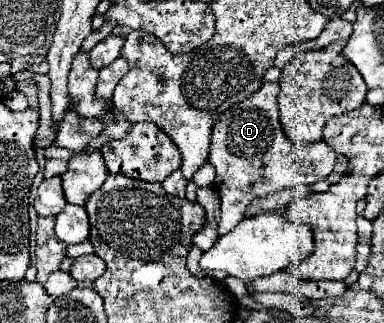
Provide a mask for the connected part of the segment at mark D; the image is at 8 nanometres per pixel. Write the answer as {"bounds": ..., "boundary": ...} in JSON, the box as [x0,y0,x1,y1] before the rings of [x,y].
{"bounds":[210,81,336,235],"boundary":[[[264,81],[260,91],[250,99],[230,107],[212,129],[210,163],[216,169],[214,189],[222,199],[218,233],[226,235],[236,227],[246,213],[246,207],[256,197],[266,197],[286,187],[312,185],[326,179],[336,163],[336,153],[324,141],[312,145],[296,145],[288,139],[278,121],[278,83]]]}

